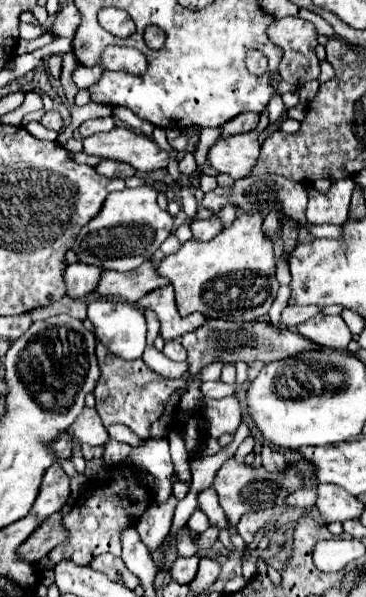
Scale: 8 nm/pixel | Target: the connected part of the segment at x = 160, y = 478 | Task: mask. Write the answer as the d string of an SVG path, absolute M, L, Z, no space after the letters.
M149 439L149 441L141 443L141 447L137 451L131 451L129 459L137 469L153 475L155 499L159 503L167 501L167 497L171 495L171 489L173 489L173 463L169 457L169 441L167 439Z

